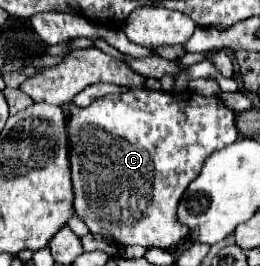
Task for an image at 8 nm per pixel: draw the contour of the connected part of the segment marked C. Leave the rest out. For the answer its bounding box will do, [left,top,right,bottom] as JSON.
[64,88,238,250]

